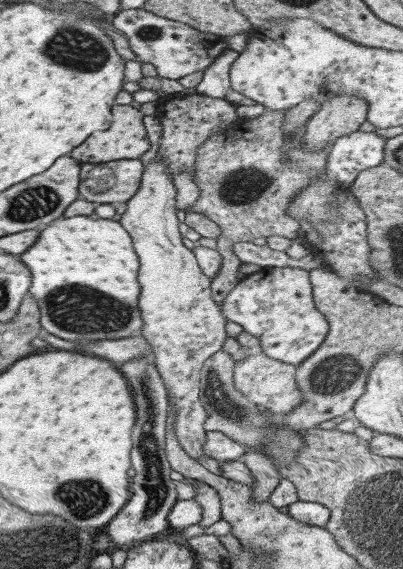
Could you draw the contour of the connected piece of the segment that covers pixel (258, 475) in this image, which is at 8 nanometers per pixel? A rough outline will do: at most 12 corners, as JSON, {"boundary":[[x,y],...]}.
{"boundary":[[249,447],[242,462],[251,470],[253,498],[265,502],[282,474],[263,447]]}

